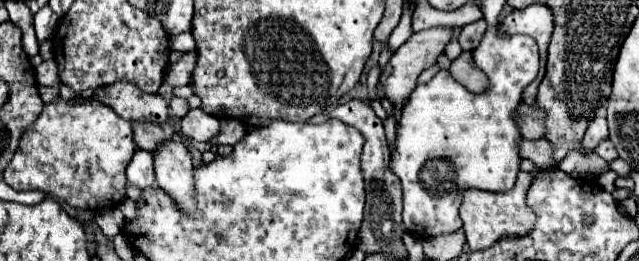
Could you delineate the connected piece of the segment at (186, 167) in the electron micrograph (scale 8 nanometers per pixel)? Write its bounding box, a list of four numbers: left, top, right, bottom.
[154,141,194,213]

